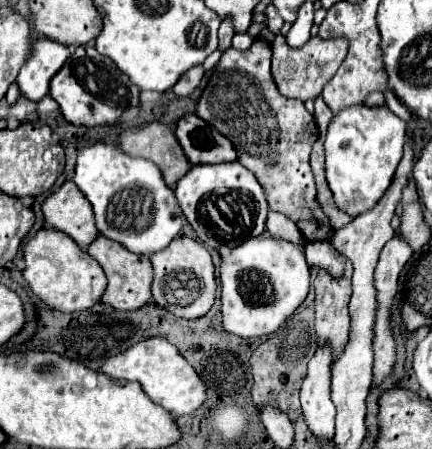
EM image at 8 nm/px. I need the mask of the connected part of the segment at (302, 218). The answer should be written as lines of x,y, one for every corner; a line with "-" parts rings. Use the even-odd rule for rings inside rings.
257,37
253,45
247,51
239,51
235,47
229,47
217,67
211,71
209,83
205,85
199,101
197,101
197,117
219,129
221,135
229,137
233,147
237,149
237,163
243,167
249,167
257,181
261,181
261,187
265,189
269,209
287,215
289,219
295,221
299,231
309,239
309,241
325,241
329,233
333,231
331,225
327,223
325,213
319,209
315,201
315,181
313,173
309,169
309,153
311,145
317,139
317,125
313,115
301,105
297,99
287,99
279,93
273,77
271,77
271,45

